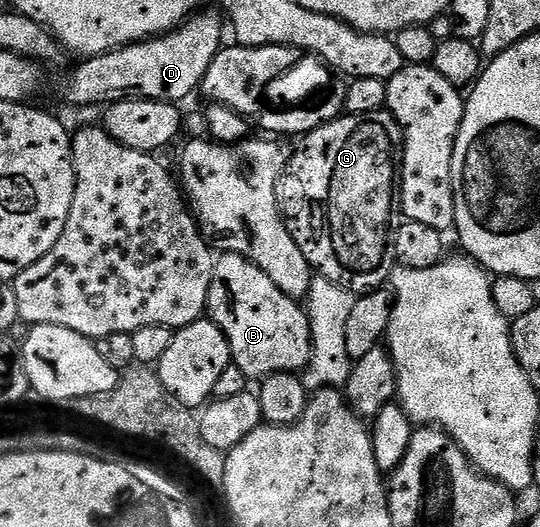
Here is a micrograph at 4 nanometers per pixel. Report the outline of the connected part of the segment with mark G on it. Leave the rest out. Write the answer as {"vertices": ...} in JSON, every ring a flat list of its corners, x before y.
{"vertices":[[381,110,374,114,362,114,361,116,349,116,342,114,336,120,331,120,329,124,323,124,320,128,315,128,313,132,307,133,303,137,304,145,297,152,291,153,287,166,280,173,280,180,276,183,276,202,280,206,280,214,284,217,298,250,306,258,306,262,312,267,313,273,318,276,325,276,330,282,342,286,349,294,367,294,379,289,380,284,389,279,390,272,386,267,380,268,384,264,384,251,387,253,390,248,390,228,388,223,392,220,392,208,394,212,394,189,398,184,398,150,404,147,404,137,400,134,398,122,387,110]]}

